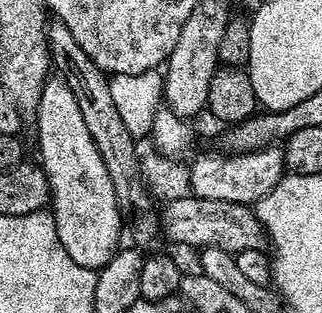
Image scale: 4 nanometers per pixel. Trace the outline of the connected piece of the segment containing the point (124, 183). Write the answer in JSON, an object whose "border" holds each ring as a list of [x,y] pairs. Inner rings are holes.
{"border":[[[56,20],[48,23],[49,52],[51,62],[59,69],[60,77],[65,79],[71,92],[75,92],[75,100],[79,100],[79,112],[83,112],[83,121],[87,123],[87,132],[91,132],[91,140],[95,140],[95,148],[99,148],[99,156],[103,156],[103,164],[107,164],[107,176],[111,176],[111,184],[115,188],[117,205],[121,207],[127,219],[127,234],[133,237],[132,245],[142,252],[153,252],[163,241],[159,233],[162,211],[153,203],[154,195],[150,187],[143,181],[141,165],[136,158],[136,144],[131,132],[123,124],[115,109],[115,99],[111,97],[109,78],[101,70],[83,48],[79,48],[79,40],[71,36],[71,28]]]}

